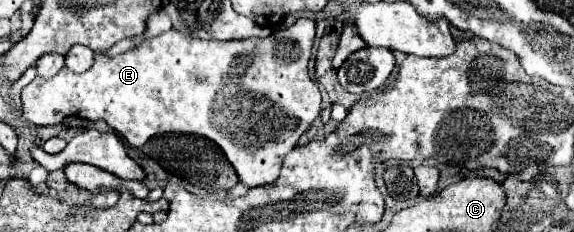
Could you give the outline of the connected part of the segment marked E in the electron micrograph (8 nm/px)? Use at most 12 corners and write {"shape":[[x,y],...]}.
{"shape":[[315,21],[245,41],[169,29],[21,91],[23,119],[103,119],[131,147],[215,141],[279,179],[321,113]]}

